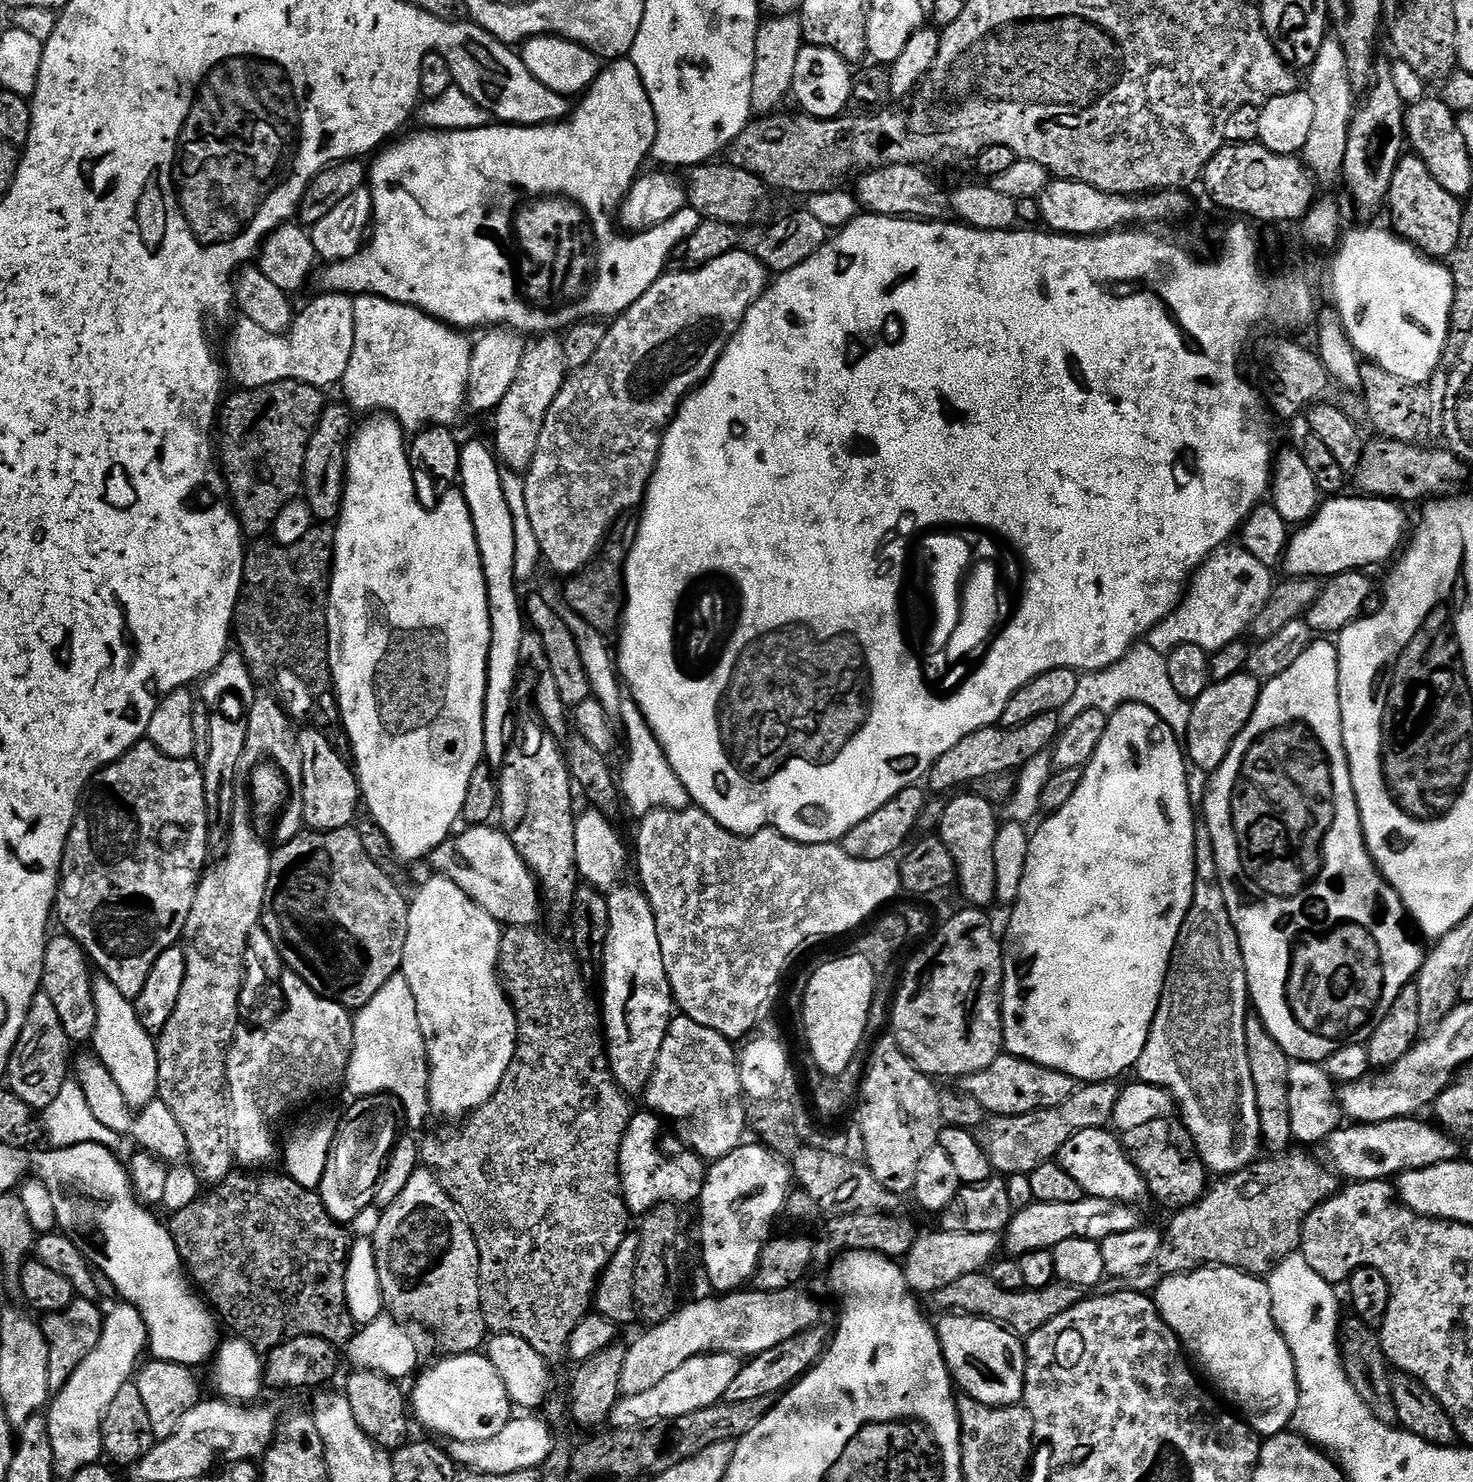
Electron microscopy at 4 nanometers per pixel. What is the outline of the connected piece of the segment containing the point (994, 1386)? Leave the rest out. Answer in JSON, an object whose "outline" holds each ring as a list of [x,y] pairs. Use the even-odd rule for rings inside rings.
{"outline":[[[944,1314],[939,1317],[940,1321],[935,1321],[934,1331],[936,1339],[940,1342],[940,1353],[944,1356],[944,1365],[948,1368],[949,1375],[952,1376],[955,1387],[960,1388],[969,1396],[969,1401],[975,1402],[977,1405],[984,1405],[988,1408],[996,1409],[1011,1409],[1012,1404],[1019,1405],[1024,1399],[1024,1365],[1026,1363],[1026,1348],[1022,1343],[1021,1337],[1016,1336],[1007,1328],[1000,1327],[999,1324],[995,1324],[993,1320],[982,1320],[978,1316],[957,1316],[955,1314]]]}

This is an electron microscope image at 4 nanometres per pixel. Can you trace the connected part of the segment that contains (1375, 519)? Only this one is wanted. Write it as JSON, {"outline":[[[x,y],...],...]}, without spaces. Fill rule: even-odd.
{"outline":[[[1346,495],[1325,499],[1315,516],[1291,533],[1282,561],[1282,568],[1292,575],[1289,577],[1331,578],[1343,572],[1368,570],[1371,564],[1387,565],[1401,551],[1406,540],[1403,507],[1394,500]]]}

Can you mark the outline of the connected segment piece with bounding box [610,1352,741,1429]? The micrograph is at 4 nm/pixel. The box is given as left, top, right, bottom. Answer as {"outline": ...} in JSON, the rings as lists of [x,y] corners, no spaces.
{"outline":[[[710,1352],[683,1362],[678,1370],[666,1374],[662,1382],[641,1393],[621,1395],[612,1408],[610,1424],[613,1429],[643,1428],[661,1420],[673,1420],[682,1414],[694,1414],[703,1408],[721,1403],[727,1397],[730,1382],[740,1372],[741,1361],[728,1353]]]}

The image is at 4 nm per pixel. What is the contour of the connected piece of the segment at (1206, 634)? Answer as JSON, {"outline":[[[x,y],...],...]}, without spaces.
{"outline":[[[1227,544],[1223,548],[1218,549],[1216,552],[1209,555],[1207,559],[1205,559],[1204,562],[1200,565],[1200,567],[1198,567],[1196,571],[1191,575],[1187,588],[1185,589],[1185,594],[1180,603],[1177,605],[1175,611],[1168,615],[1166,619],[1156,624],[1155,627],[1153,627],[1151,631],[1148,632],[1146,637],[1147,644],[1151,646],[1152,649],[1157,650],[1160,655],[1166,656],[1180,645],[1198,646],[1205,652],[1213,654],[1219,651],[1222,647],[1226,647],[1228,643],[1237,641],[1241,637],[1240,632],[1243,629],[1245,631],[1251,625],[1251,622],[1255,619],[1256,614],[1259,613],[1271,599],[1274,591],[1274,583],[1272,584],[1271,572],[1273,571],[1271,570],[1271,567],[1269,565],[1260,562],[1258,558],[1254,558],[1252,554],[1246,551],[1246,549],[1241,548],[1239,545]]]}

